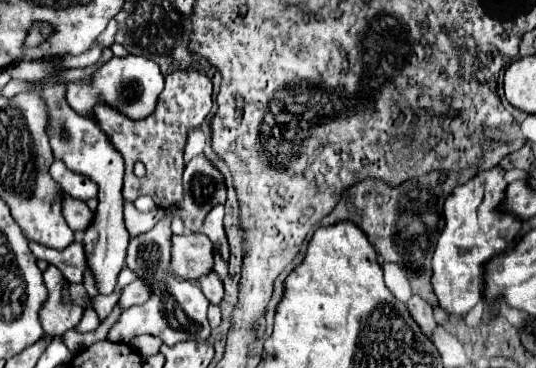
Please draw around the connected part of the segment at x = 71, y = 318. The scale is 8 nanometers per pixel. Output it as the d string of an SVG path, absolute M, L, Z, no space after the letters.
M55 266L43 272L43 282L47 288L47 300L39 310L39 320L45 336L61 336L63 332L75 328L83 316L83 308L77 304L63 302L63 276Z

